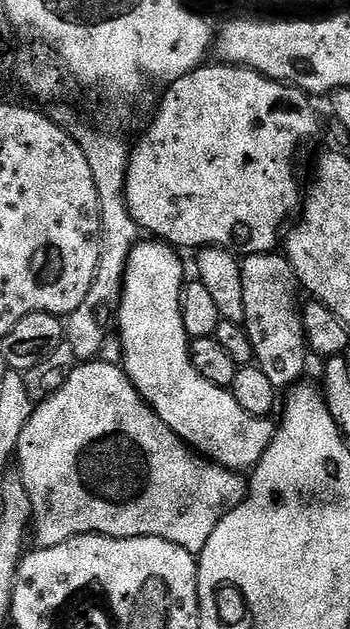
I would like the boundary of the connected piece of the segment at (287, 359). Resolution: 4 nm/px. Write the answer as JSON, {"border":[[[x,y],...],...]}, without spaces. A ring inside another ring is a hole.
{"border":[[[282,253],[247,255],[241,260],[241,269],[245,313],[243,326],[252,341],[255,362],[274,387],[289,388],[301,380],[299,378],[310,358],[300,303],[298,307],[300,285],[290,269],[290,260]]]}

